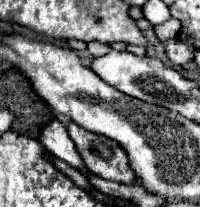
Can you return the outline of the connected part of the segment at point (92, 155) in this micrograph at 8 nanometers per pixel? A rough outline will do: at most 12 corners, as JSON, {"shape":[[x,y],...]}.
{"shape":[[76,123],[68,133],[84,167],[108,181],[134,183],[124,151]]}

